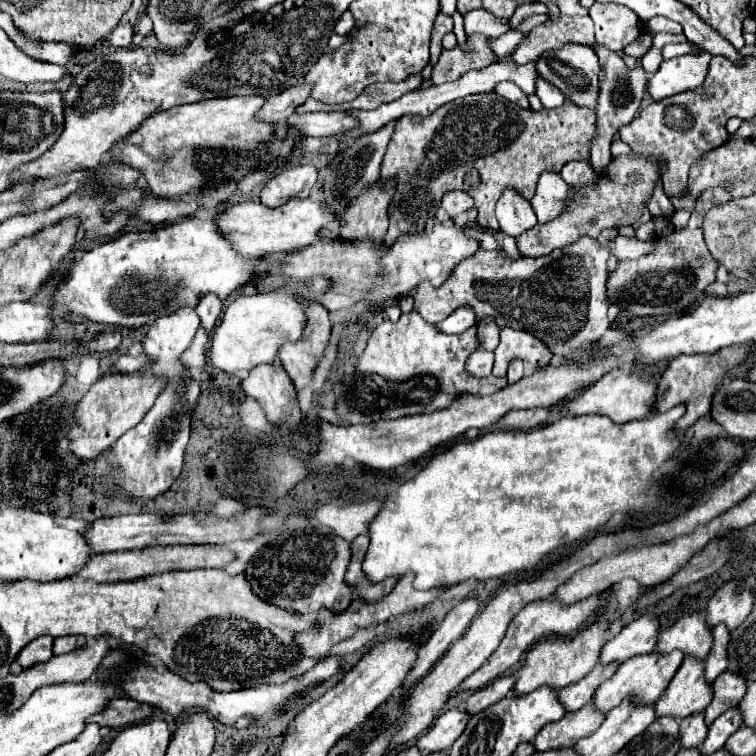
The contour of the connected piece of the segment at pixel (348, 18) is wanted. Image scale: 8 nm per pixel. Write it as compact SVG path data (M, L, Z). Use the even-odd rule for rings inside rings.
M346 11L346 13L340 17L340 21L336 23L334 33L338 33L338 35L346 35L346 31L350 31L352 27L354 27L354 17L352 17L350 11Z

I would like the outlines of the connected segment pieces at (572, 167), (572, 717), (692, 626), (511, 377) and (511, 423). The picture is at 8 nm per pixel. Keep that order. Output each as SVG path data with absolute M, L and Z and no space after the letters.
M570 161L560 171L560 175L572 187L578 187L580 183L594 183L598 179L598 175L596 175L594 167L590 165L590 161Z
M588 703L576 713L566 713L560 721L548 723L534 739L534 749L538 753L550 751L550 749L562 749L562 747L574 747L578 739L584 739L586 735L592 735L602 725L604 715L600 711L594 711L594 707Z
M704 611L694 615L684 615L672 627L660 631L656 651L672 653L678 649L684 655L706 659L712 647L712 631L706 627L708 625L704 623Z
M521 359L511 361L506 376L508 384L518 382L524 376L524 362Z
M514 409L508 411L494 429L534 429L550 421L550 409Z

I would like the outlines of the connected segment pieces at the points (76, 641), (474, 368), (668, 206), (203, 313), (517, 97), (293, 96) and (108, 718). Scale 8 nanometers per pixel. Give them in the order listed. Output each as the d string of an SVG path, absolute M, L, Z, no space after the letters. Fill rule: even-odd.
M64 635L64 637L56 637L54 639L54 655L62 655L62 653L68 653L68 651L74 651L78 647L84 647L86 645L86 637L84 635Z
M476 349L466 361L466 371L474 377L488 377L492 375L492 363L494 363L494 353Z
M662 185L656 187L656 193L654 193L654 197L650 199L648 209L650 209L650 213L652 213L654 217L664 217L664 219L670 219L670 217L674 215L674 211L676 211L674 205L670 203L670 199L666 197L666 193L662 191Z
M204 295L196 307L196 313L202 321L202 327L206 329L206 333L210 335L214 325L216 325L216 319L222 311L222 301L216 297L216 295Z
M506 81L506 83L500 83L500 85L498 85L494 91L496 91L498 95L502 95L504 99L508 99L508 101L516 103L518 107L522 107L522 109L530 109L528 95L526 95L524 91L520 91L520 87L518 87L516 83L510 83L510 81Z
M294 85L284 89L282 93L270 97L266 101L266 105L258 111L258 117L268 121L268 123L280 123L286 121L292 113L296 113L298 103L306 101L306 97L310 97L310 85Z
M112 699L108 707L98 717L94 717L94 721L110 729L122 729L134 723L142 723L152 713L154 713L152 705L138 703L134 699Z

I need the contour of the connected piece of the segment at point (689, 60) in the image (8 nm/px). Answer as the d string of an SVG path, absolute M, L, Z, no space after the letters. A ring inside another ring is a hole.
M700 53L664 61L660 69L650 77L648 93L654 97L654 101L660 101L676 93L700 87L706 79L710 59L712 59L710 53Z

